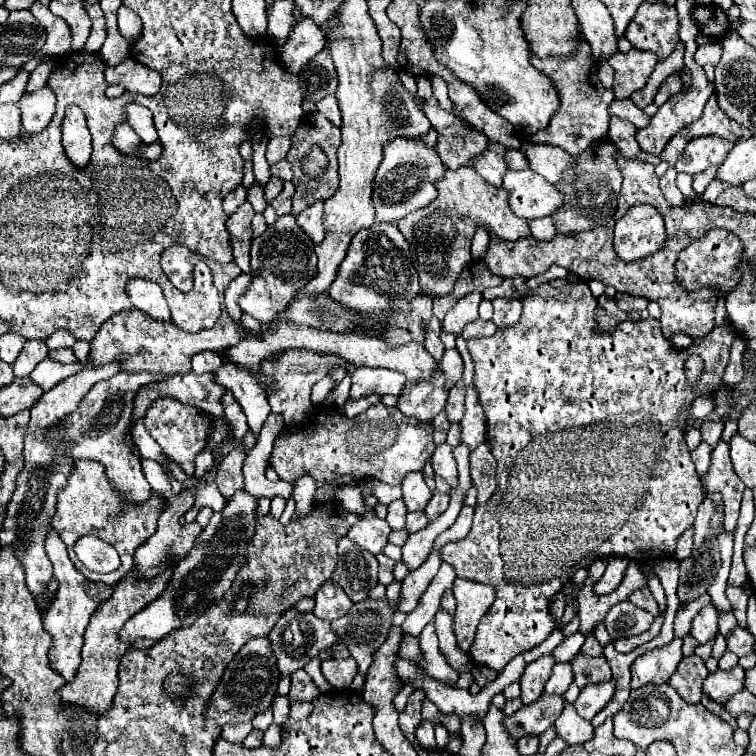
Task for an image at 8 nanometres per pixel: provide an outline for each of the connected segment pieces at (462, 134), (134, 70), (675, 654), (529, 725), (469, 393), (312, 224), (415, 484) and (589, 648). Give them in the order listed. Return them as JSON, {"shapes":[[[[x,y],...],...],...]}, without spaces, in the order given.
{"shapes":[[[[434,97],[422,105],[422,111],[430,119],[432,127],[438,131],[436,151],[448,169],[470,165],[472,157],[486,151],[486,135],[482,135],[482,131],[474,129],[454,113],[444,111]]],[[[128,57],[118,67],[106,67],[104,69],[108,85],[124,85],[128,91],[142,93],[142,95],[156,95],[160,89],[160,73],[152,71],[138,61],[132,61]]],[[[678,637],[670,645],[640,655],[632,663],[632,689],[638,689],[648,683],[654,685],[666,683],[676,671],[680,661],[682,661],[682,639]]],[[[542,695],[528,707],[522,707],[512,717],[506,717],[504,725],[516,739],[524,735],[540,735],[553,725],[564,708],[564,699],[559,695]]],[[[456,337],[456,349],[460,351],[460,355],[464,359],[464,383],[466,383],[466,413],[460,423],[460,427],[462,427],[460,441],[464,445],[468,445],[470,451],[474,451],[480,443],[486,441],[486,423],[482,419],[482,407],[478,407],[478,399],[474,395],[474,385],[472,385],[474,365],[472,365],[466,341],[462,337]]],[[[318,201],[318,203],[310,205],[306,211],[302,211],[302,213],[296,217],[298,227],[300,227],[314,243],[320,243],[320,241],[324,239],[322,213],[324,213],[324,203]]],[[[422,473],[406,475],[406,479],[402,481],[402,491],[404,491],[402,499],[404,499],[408,511],[424,511],[424,507],[432,499],[432,491],[424,483]]],[[[586,635],[584,649],[580,651],[580,655],[588,655],[588,657],[600,657],[602,655],[602,645],[594,639],[594,635]]]]}

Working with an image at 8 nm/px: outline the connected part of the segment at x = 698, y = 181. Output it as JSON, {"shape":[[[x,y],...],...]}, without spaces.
{"shape":[[[710,167],[710,169],[706,169],[704,173],[696,175],[696,177],[694,177],[694,183],[692,183],[694,191],[702,195],[702,193],[704,193],[704,189],[710,185],[710,181],[716,177],[716,171],[718,171],[718,167]]]}

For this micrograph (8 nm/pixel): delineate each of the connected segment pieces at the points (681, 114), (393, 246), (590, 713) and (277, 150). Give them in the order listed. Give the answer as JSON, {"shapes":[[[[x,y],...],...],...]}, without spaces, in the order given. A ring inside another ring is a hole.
{"shapes":[[[[684,57],[684,65],[690,69],[690,75],[692,75],[692,85],[686,93],[678,93],[678,95],[672,95],[660,109],[658,113],[650,119],[650,123],[642,129],[636,131],[636,141],[638,145],[642,147],[644,153],[652,153],[652,155],[660,155],[666,147],[666,143],[684,127],[688,127],[690,123],[694,123],[700,115],[702,115],[702,109],[708,101],[708,97],[714,93],[714,85],[706,79],[704,75],[704,69],[694,61],[694,57]]],[[[374,223],[372,227],[358,231],[338,267],[334,283],[328,289],[334,301],[366,313],[378,313],[384,309],[408,311],[410,301],[416,299],[418,291],[420,283],[418,273],[412,267],[410,247],[394,223]],[[406,289],[408,295],[404,295]]],[[[614,681],[588,685],[580,691],[580,697],[574,703],[574,707],[580,717],[592,719],[602,707],[606,707],[606,703],[612,699],[612,693],[614,693]]],[[[270,137],[268,147],[266,147],[266,159],[270,165],[278,163],[280,159],[286,157],[290,149],[290,137]]]]}

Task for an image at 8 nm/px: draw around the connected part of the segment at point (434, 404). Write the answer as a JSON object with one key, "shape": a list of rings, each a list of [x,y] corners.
{"shape":[[[442,371],[422,383],[406,383],[406,391],[398,397],[398,409],[406,417],[414,417],[418,421],[432,421],[446,405],[448,393],[444,389]]]}

